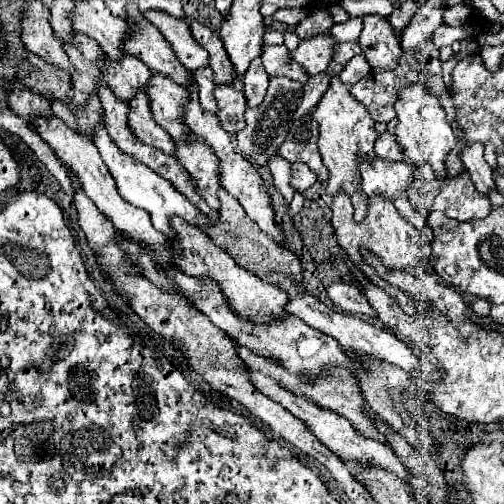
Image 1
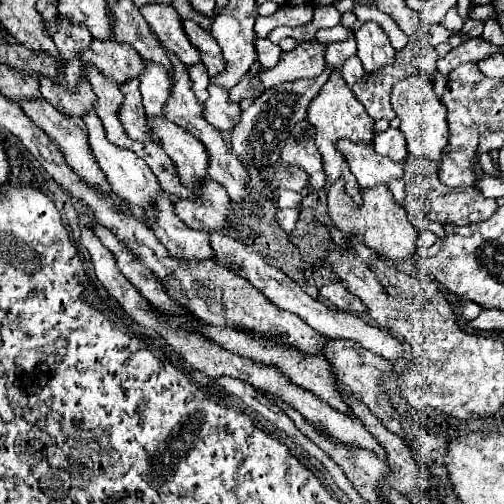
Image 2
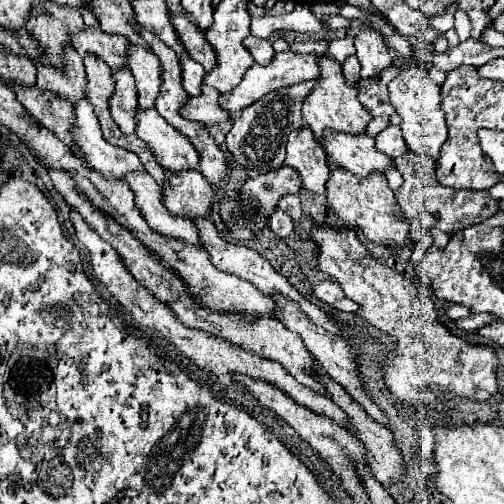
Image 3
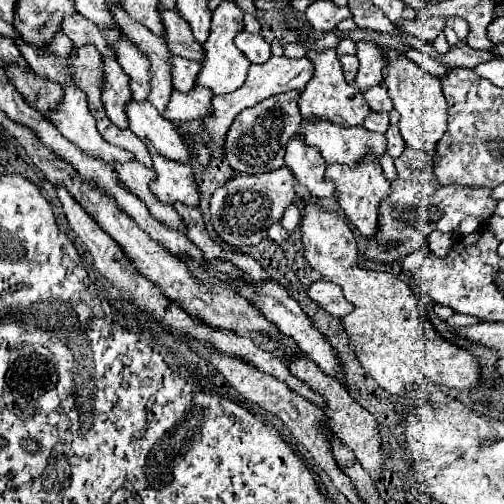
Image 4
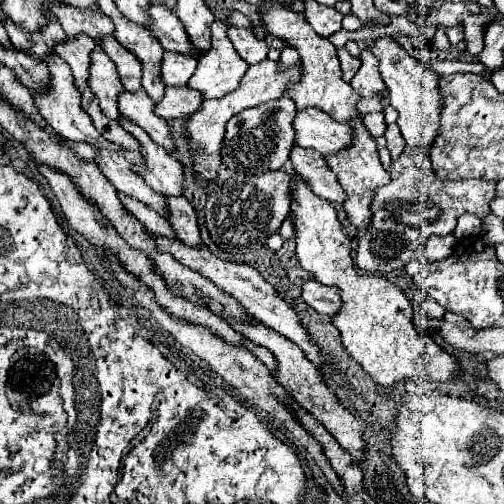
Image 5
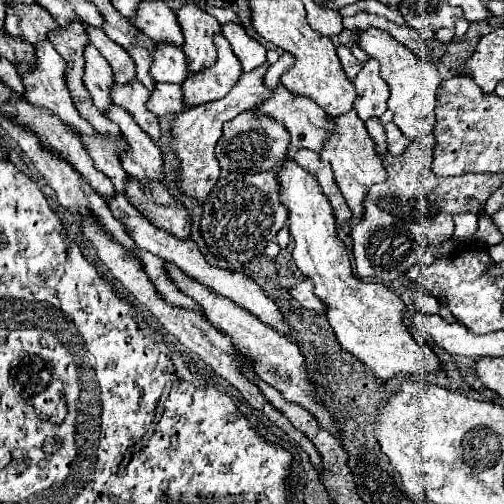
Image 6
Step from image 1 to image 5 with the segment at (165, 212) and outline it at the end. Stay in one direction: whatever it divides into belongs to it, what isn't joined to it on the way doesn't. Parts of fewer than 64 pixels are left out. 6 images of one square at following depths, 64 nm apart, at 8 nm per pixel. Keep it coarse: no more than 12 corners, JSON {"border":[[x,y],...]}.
{"border":[[50,54],[50,88],[34,90],[38,112],[60,136],[120,150],[96,132],[60,56]]}

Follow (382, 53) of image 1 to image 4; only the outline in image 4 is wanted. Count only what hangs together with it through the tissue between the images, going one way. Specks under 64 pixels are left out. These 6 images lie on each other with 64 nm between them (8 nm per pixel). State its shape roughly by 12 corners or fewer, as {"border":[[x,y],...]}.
{"border":[[360,40],[354,84],[360,92],[382,82],[384,62],[376,44]]}

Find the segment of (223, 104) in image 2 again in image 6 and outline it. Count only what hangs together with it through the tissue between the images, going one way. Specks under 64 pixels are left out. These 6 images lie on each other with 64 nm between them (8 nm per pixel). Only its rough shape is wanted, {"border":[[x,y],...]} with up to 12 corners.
{"border":[[156,84],[146,104],[156,116],[188,110],[178,84]]}

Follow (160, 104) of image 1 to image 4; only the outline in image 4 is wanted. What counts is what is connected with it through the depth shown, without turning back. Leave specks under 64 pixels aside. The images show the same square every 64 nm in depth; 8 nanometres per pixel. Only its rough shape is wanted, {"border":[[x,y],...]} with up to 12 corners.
{"border":[[130,40],[114,44],[132,96],[150,92],[148,58]]}

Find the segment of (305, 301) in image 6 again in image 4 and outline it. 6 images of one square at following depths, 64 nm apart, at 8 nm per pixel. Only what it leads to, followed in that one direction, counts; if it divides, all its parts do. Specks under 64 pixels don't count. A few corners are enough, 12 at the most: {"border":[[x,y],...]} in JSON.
{"border":[[312,282],[306,290],[334,318],[352,312],[338,284]]}

